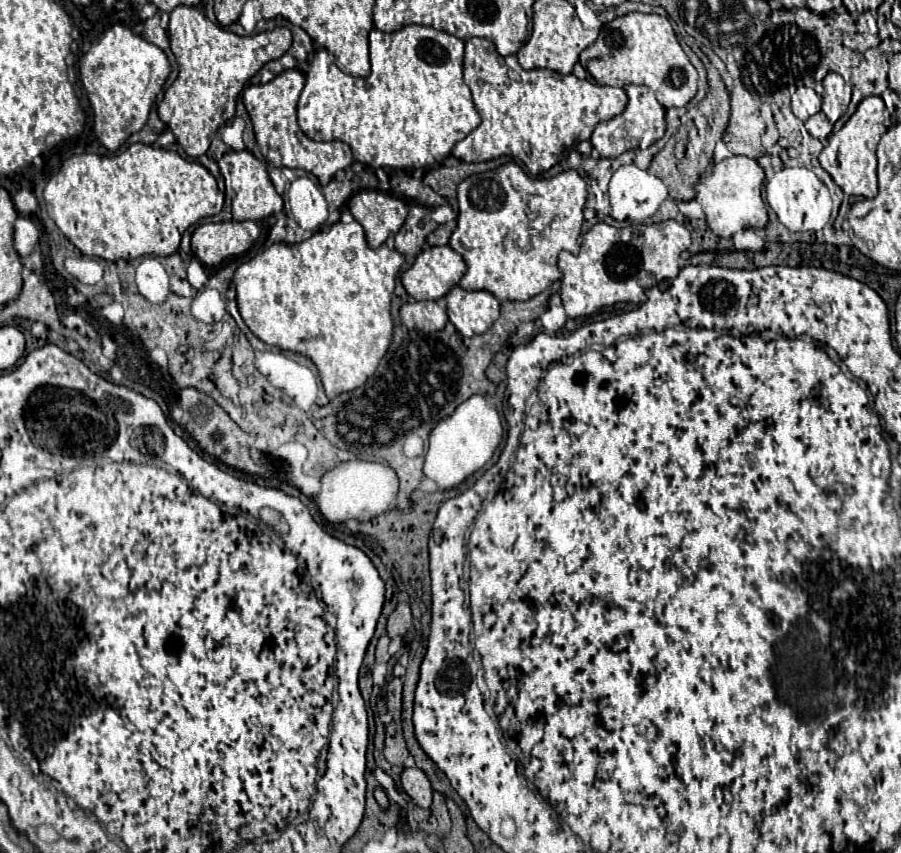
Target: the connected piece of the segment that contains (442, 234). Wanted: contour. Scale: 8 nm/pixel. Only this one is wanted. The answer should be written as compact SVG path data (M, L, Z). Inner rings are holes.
M446 222L446 224L440 224L428 238L426 238L426 242L430 244L430 246L446 246L448 244L448 238L450 238L450 234L452 234L452 230L454 230L454 222Z

